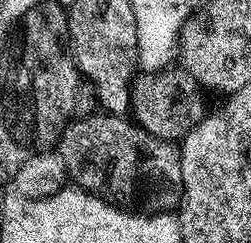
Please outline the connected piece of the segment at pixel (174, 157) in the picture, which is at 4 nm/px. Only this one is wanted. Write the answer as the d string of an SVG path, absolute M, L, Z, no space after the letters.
M94 112L76 119L64 138L64 151L60 155L65 173L73 178L78 187L98 198L104 198L114 206L128 208L134 212L173 212L182 201L181 152L173 142L162 142L154 138L126 117L108 112Z

